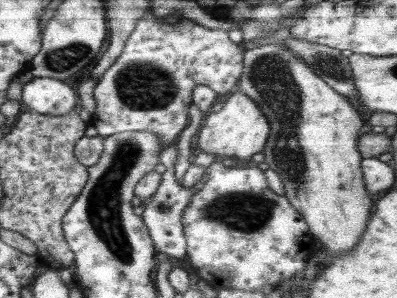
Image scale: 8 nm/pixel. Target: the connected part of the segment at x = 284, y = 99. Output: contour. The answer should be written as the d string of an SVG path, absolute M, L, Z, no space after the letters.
M286 43L264 44L243 53L242 75L237 89L254 100L271 127L266 147L261 150L265 156L263 167L273 170L282 179L284 196L300 212L312 236L328 248L328 258L354 248L368 224L370 208L373 208L361 172L363 157L357 147L360 128L366 123L348 98L326 84L302 57L286 47Z

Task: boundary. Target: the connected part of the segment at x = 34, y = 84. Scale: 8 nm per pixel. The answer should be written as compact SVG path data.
M33 78L22 89L22 103L30 111L49 116L63 116L76 108L76 93L68 84L50 78Z

